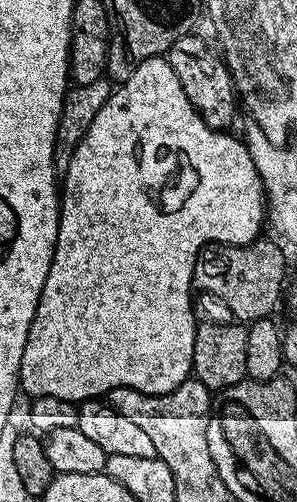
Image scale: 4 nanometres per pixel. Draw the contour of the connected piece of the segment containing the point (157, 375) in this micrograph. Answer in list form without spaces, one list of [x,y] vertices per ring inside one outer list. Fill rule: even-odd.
[[[158,57],[143,61],[114,90],[103,109],[91,121],[91,131],[85,135],[84,144],[71,157],[67,178],[59,191],[61,200],[61,230],[57,236],[53,268],[43,281],[45,292],[39,297],[39,305],[29,330],[29,341],[23,349],[19,387],[29,397],[63,397],[67,401],[80,404],[87,399],[108,396],[111,389],[130,387],[144,395],[166,395],[174,391],[180,383],[190,378],[193,370],[193,350],[198,316],[193,316],[193,299],[189,291],[193,287],[193,266],[201,248],[214,243],[223,243],[231,247],[242,247],[254,243],[262,234],[261,226],[266,226],[267,210],[264,186],[256,171],[255,163],[248,153],[246,144],[236,139],[233,133],[217,131],[204,123],[191,101],[188,100],[175,69],[171,69],[168,58]]]

